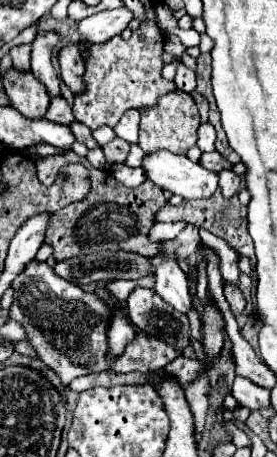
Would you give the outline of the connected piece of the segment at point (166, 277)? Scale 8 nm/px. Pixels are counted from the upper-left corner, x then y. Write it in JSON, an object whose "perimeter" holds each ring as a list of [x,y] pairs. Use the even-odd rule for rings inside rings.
{"perimeter":[[[169,259],[167,263],[157,265],[153,291],[163,301],[173,305],[179,313],[187,313],[191,309],[191,295],[189,295],[187,275],[181,271],[181,267],[173,259]]]}

